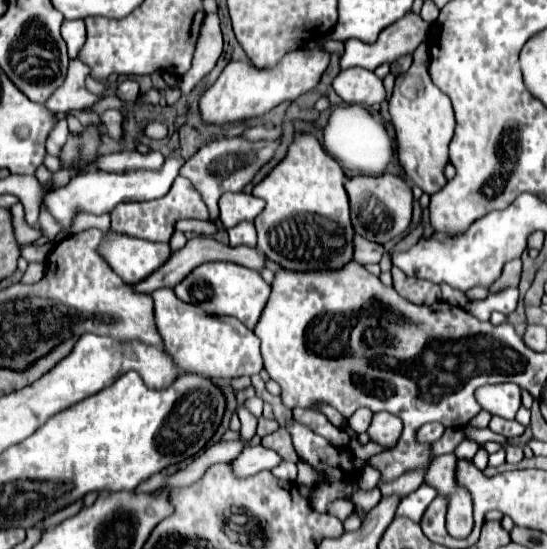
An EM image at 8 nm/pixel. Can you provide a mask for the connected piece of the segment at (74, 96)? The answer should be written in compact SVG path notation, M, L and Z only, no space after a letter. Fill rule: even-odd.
M71 60L69 74L67 74L63 86L47 100L45 106L53 112L63 112L63 114L93 106L97 102L97 98L85 88L85 78L89 74L91 74L89 66L85 66L81 60Z

